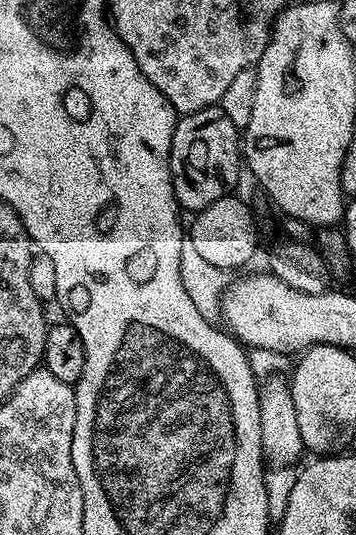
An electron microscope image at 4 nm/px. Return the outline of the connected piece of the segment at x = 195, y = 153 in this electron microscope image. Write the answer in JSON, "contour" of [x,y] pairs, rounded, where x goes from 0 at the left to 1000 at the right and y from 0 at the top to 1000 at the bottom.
{"contour":[[[618,196],[584,198],[559,209],[537,209],[500,219],[497,245],[486,249],[480,262],[475,312],[497,381],[511,394],[551,396],[581,389],[581,381],[604,381],[604,374],[635,368],[652,357],[643,353],[663,344],[677,318],[683,325],[683,265],[671,256],[669,239],[629,215]]]}

